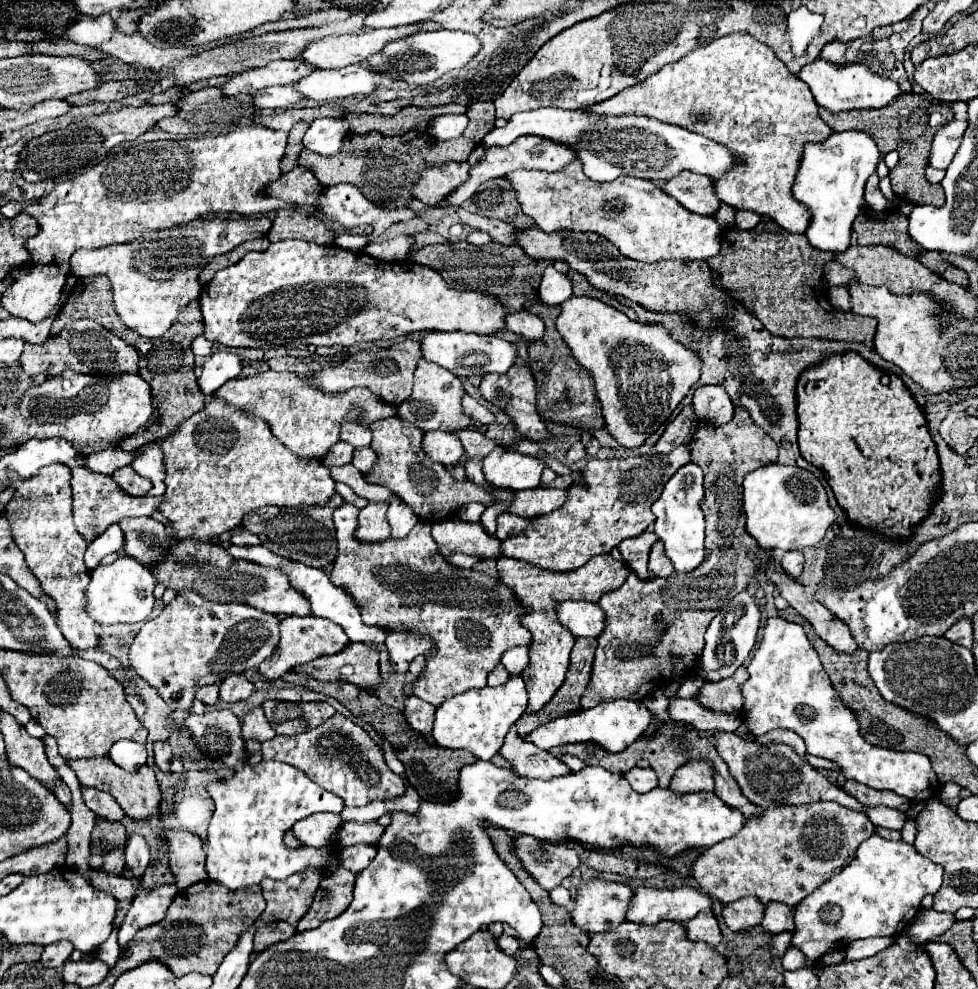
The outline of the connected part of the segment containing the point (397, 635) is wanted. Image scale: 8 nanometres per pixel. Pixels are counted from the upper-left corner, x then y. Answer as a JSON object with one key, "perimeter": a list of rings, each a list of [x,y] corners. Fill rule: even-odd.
{"perimeter":[[[390,631],[388,633],[388,653],[390,653],[390,667],[394,673],[406,673],[410,661],[416,655],[426,655],[434,649],[430,639],[416,637],[414,633],[406,631]]]}

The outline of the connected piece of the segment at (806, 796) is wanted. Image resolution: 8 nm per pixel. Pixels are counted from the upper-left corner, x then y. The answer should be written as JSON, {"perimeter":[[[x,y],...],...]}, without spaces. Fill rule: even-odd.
{"perimeter":[[[716,731],[714,741],[716,751],[730,767],[730,773],[738,781],[744,797],[754,805],[768,807],[768,805],[802,805],[814,801],[834,801],[842,807],[864,811],[864,805],[858,799],[844,793],[818,769],[800,761],[800,757],[796,757],[796,753],[786,745],[756,745],[754,741],[746,741],[736,733],[724,733],[724,731]]]}

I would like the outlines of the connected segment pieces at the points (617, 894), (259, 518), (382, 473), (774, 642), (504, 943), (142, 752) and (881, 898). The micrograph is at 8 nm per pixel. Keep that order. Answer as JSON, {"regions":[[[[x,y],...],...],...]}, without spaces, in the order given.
{"regions":[[[[582,879],[576,891],[574,899],[574,909],[572,909],[572,923],[580,927],[586,933],[600,933],[600,931],[610,931],[616,929],[622,921],[626,921],[624,913],[628,911],[628,897],[632,895],[632,889],[624,883],[614,883],[606,879]]],[[[336,493],[328,505],[314,505],[314,507],[262,507],[248,515],[244,515],[242,525],[250,533],[256,533],[264,547],[274,551],[282,557],[292,557],[292,561],[300,561],[310,567],[326,569],[336,561],[338,555],[338,541],[336,529],[332,521],[332,509],[342,503],[342,497]]],[[[388,417],[388,419],[382,419],[382,421],[374,421],[370,425],[370,431],[372,431],[372,443],[370,447],[378,453],[378,463],[376,463],[376,469],[374,469],[374,483],[380,483],[380,485],[386,485],[390,491],[394,491],[396,495],[402,497],[402,501],[406,505],[412,507],[412,511],[422,519],[422,521],[440,521],[442,517],[454,517],[458,507],[464,507],[472,501],[480,501],[484,505],[490,505],[492,499],[490,499],[490,493],[484,489],[484,487],[478,487],[470,481],[454,481],[448,473],[448,469],[444,469],[444,465],[436,465],[432,461],[428,461],[428,457],[424,457],[422,449],[420,449],[420,435],[416,435],[416,429],[414,425],[408,425],[408,421],[400,421],[398,417]]],[[[780,617],[768,619],[762,643],[756,649],[756,653],[748,665],[748,681],[744,681],[740,685],[740,693],[744,699],[740,715],[742,715],[742,725],[748,729],[748,733],[762,735],[772,729],[794,731],[804,739],[810,755],[834,761],[842,769],[846,779],[854,779],[872,789],[888,789],[910,801],[928,801],[930,797],[934,797],[938,793],[940,783],[938,783],[938,777],[932,771],[932,763],[926,755],[916,755],[912,751],[896,753],[890,749],[876,747],[876,745],[868,743],[864,737],[860,737],[860,723],[858,723],[856,713],[844,705],[838,691],[832,687],[828,675],[822,669],[816,649],[812,647],[804,629],[798,623],[790,623]]],[[[508,935],[498,937],[498,939],[496,939],[496,943],[498,943],[500,951],[504,951],[506,955],[514,955],[514,953],[516,953],[516,949],[520,947],[520,941],[518,941],[516,937],[508,937]]],[[[120,739],[112,745],[108,757],[116,765],[122,765],[126,771],[136,771],[140,765],[146,763],[146,745],[128,741],[128,739]]],[[[872,835],[860,843],[852,863],[832,879],[824,881],[804,899],[804,927],[820,921],[820,945],[794,945],[806,959],[818,961],[824,953],[846,949],[848,943],[868,937],[900,935],[908,921],[920,911],[920,901],[942,885],[942,867],[920,855],[914,845],[888,841]]]]}

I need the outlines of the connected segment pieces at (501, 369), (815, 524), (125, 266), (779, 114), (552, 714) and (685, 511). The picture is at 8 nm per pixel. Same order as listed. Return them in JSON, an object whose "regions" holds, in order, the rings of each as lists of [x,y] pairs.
{"regions":[[[[428,333],[422,339],[422,357],[426,361],[432,361],[448,371],[452,371],[458,377],[470,377],[470,375],[484,375],[484,373],[508,373],[508,369],[514,365],[514,359],[518,357],[518,347],[514,343],[508,343],[500,339],[498,335],[476,335],[476,333]]],[[[764,465],[744,477],[744,513],[746,513],[746,531],[760,543],[764,549],[802,549],[816,545],[824,539],[826,531],[834,525],[836,513],[828,505],[828,495],[818,477],[800,467],[786,465]]],[[[268,217],[250,219],[212,219],[192,221],[164,231],[146,231],[132,243],[102,247],[102,249],[80,249],[70,257],[70,271],[76,277],[108,275],[114,291],[114,307],[122,323],[146,339],[162,337],[178,317],[178,311],[188,301],[198,299],[202,287],[198,273],[214,255],[222,255],[238,247],[248,239],[266,237],[272,221]]],[[[746,33],[720,37],[586,111],[596,115],[646,115],[726,145],[738,153],[740,167],[714,183],[718,199],[738,211],[770,215],[792,233],[804,233],[808,227],[808,211],[792,201],[790,187],[804,141],[824,141],[832,129],[820,119],[808,85],[792,75],[774,51],[758,39]]],[[[576,637],[574,649],[570,653],[570,667],[568,667],[564,685],[556,691],[556,697],[552,697],[552,701],[544,705],[544,709],[536,713],[524,713],[516,721],[520,737],[526,737],[526,733],[536,729],[538,725],[544,725],[556,717],[572,715],[580,709],[580,697],[590,681],[594,651],[596,651],[596,639]]],[[[688,463],[672,475],[664,485],[660,497],[652,503],[652,513],[656,515],[654,533],[666,547],[666,555],[674,563],[676,571],[692,571],[704,559],[704,513],[700,503],[704,499],[704,473],[696,463]]]]}

